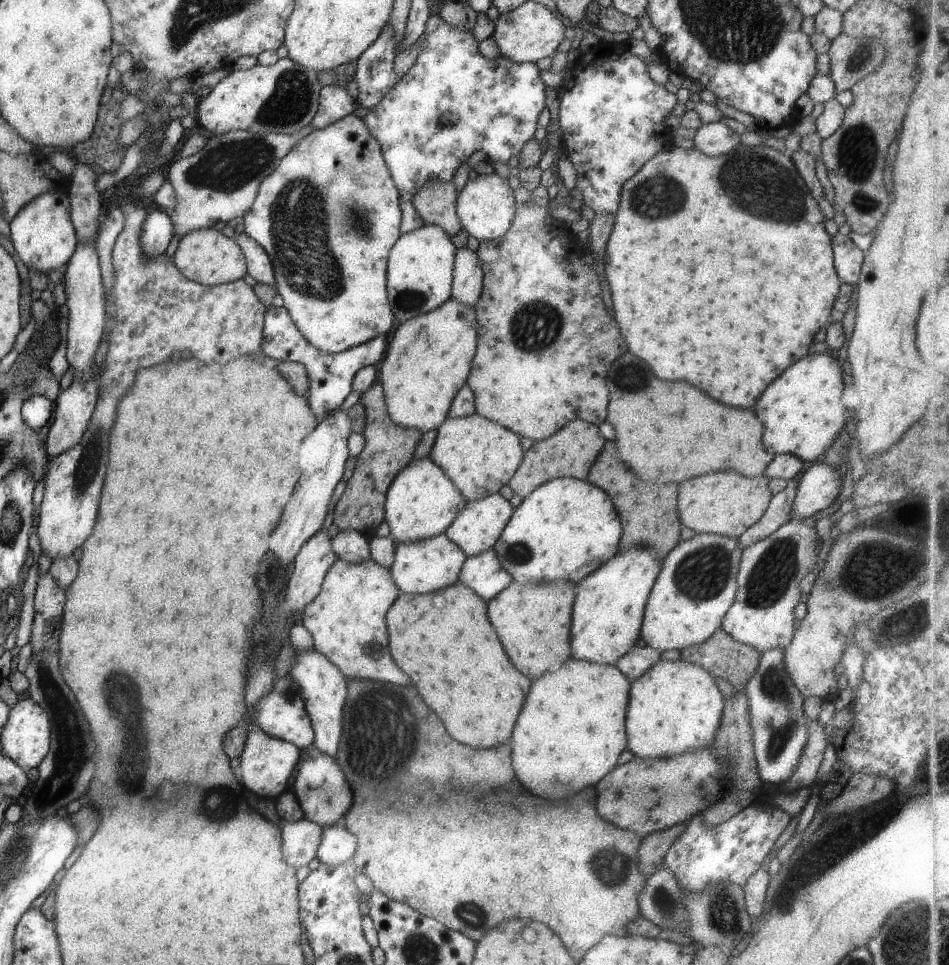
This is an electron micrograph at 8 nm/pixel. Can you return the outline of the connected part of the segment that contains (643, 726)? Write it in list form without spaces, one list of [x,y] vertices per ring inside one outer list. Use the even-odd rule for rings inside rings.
[[[659,660],[654,665],[646,668],[636,679],[630,682],[628,690],[624,727],[626,734],[626,750],[639,758],[667,758],[695,746],[707,747],[712,742],[714,730],[718,727],[723,708],[723,697],[715,685],[714,676],[699,665],[676,660]]]

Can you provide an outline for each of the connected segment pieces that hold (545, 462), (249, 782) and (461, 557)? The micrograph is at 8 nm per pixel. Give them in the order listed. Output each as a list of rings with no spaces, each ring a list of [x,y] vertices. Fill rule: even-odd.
[[[579,419],[570,420],[558,431],[551,433],[551,436],[535,441],[523,453],[519,466],[507,482],[512,494],[518,494],[524,499],[540,484],[555,477],[573,477],[585,481],[589,467],[599,454],[604,441],[599,435],[597,425]]]
[[[246,717],[241,722],[247,733],[243,752],[240,754],[241,785],[259,798],[275,799],[287,790],[287,780],[298,761],[300,750],[290,742],[266,735],[254,725],[247,726]]]
[[[440,532],[438,535],[415,542],[399,544],[394,542],[394,555],[388,571],[403,594],[427,594],[437,588],[445,588],[458,580],[465,559],[466,556],[460,548],[452,543],[444,532]]]

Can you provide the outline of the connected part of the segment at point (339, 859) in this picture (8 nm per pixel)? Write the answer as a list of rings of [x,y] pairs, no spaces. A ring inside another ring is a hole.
[[[340,821],[322,828],[315,857],[321,863],[336,867],[350,860],[355,847],[356,836],[351,834]]]

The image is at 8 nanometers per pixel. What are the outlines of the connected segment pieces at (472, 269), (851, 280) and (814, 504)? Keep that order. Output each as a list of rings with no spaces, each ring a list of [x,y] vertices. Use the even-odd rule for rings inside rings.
[[[466,246],[456,249],[452,265],[451,297],[473,307],[480,295],[483,276],[476,251]]]
[[[840,233],[830,237],[830,247],[836,275],[840,284],[856,284],[864,256],[861,250],[847,237]]]
[[[810,463],[797,481],[790,519],[806,519],[826,509],[837,498],[840,486],[840,476],[827,463]]]

